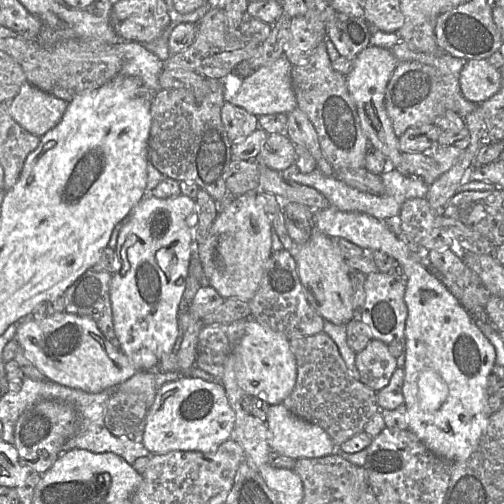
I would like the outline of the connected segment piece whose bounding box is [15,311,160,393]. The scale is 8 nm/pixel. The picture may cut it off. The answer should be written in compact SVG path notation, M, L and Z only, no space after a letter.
M66 311L43 320L26 318L20 322L15 338L47 380L88 393L99 393L121 384L140 371L160 371L159 368L137 369L120 349L106 339L93 319Z

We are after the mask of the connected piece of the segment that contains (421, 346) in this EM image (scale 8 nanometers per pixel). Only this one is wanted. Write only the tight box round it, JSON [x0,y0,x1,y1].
[312,206,496,462]

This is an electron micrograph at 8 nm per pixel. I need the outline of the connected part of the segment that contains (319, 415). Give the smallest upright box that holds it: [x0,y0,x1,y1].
[283,331,380,448]

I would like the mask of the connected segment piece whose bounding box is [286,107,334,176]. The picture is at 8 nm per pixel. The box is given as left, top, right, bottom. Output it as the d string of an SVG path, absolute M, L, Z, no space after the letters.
M299 108L287 114L286 135L294 145L306 148L314 157L317 169L327 176L334 175L332 165L324 157L317 132L308 116Z

